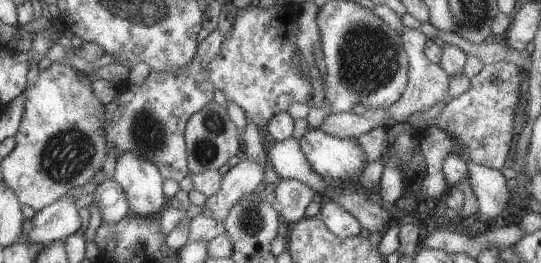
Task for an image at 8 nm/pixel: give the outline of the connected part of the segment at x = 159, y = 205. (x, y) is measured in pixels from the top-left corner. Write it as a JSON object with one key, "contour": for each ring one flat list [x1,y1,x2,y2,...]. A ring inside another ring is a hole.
{"contour":[[124,152,115,160,112,176,126,196,130,214,140,218,158,217,168,206,162,192,163,178,152,162,132,152]]}

